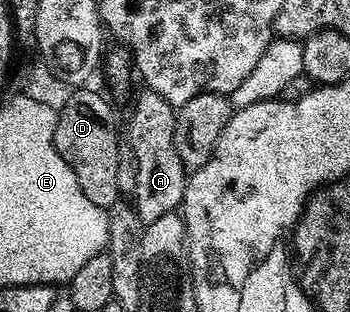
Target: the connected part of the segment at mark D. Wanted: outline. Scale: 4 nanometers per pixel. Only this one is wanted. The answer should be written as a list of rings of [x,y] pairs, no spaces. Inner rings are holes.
[[[78,88],[74,94],[58,110],[58,123],[54,133],[56,152],[76,172],[76,180],[92,200],[92,204],[110,208],[114,201],[120,198],[116,184],[116,168],[118,167],[118,140],[120,131],[114,123],[114,110],[90,88]]]

